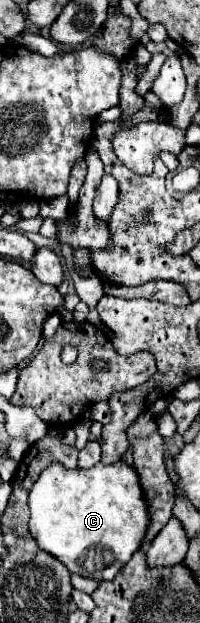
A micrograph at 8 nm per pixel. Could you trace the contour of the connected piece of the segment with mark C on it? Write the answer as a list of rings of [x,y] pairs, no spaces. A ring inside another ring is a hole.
[[[116,461],[116,463],[110,463],[110,465],[98,463],[98,465],[90,467],[90,469],[80,469],[80,467],[76,467],[76,469],[66,469],[62,463],[50,463],[50,467],[46,467],[46,469],[40,473],[38,481],[34,483],[34,487],[32,487],[32,491],[30,491],[30,501],[28,501],[28,503],[30,503],[30,533],[32,533],[32,537],[36,539],[36,543],[38,543],[44,551],[48,551],[48,553],[52,553],[56,559],[60,559],[72,573],[80,573],[80,575],[90,577],[90,579],[96,579],[96,581],[114,579],[116,573],[132,559],[134,551],[142,545],[142,541],[144,541],[144,537],[146,537],[146,531],[148,531],[148,527],[150,527],[150,505],[148,505],[148,501],[146,501],[146,497],[144,497],[144,489],[142,489],[142,485],[140,485],[138,473],[136,473],[134,467],[128,465],[126,461]]]

